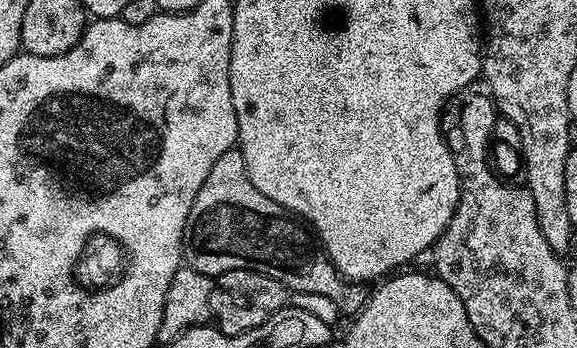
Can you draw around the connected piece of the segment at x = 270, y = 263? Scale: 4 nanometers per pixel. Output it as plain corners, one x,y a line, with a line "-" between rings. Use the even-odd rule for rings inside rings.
238,148
224,152
212,164
212,172
208,172
208,180
204,180
190,209
182,253
185,265
201,274
217,276
229,270
259,270
272,276
272,280
280,280
291,292
328,296
342,312
361,310
368,297
361,285
339,274
322,243
295,215
276,204
276,200
268,200
252,184

